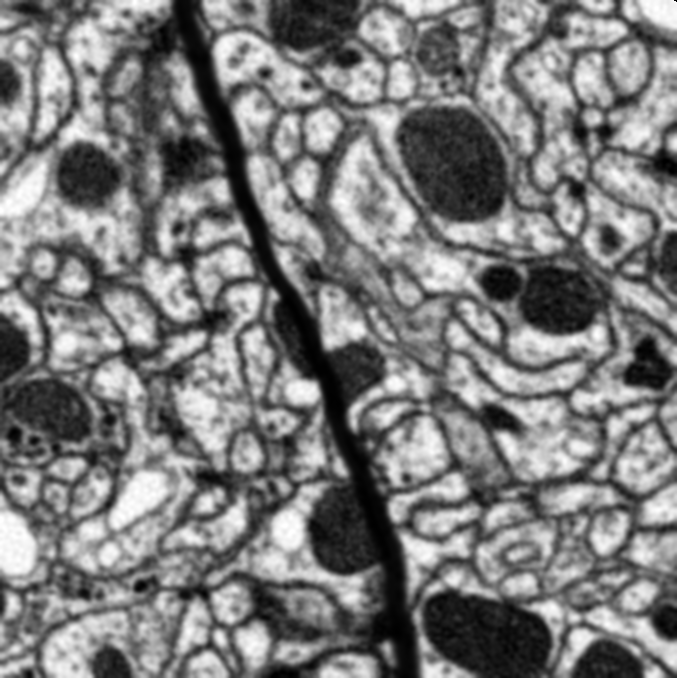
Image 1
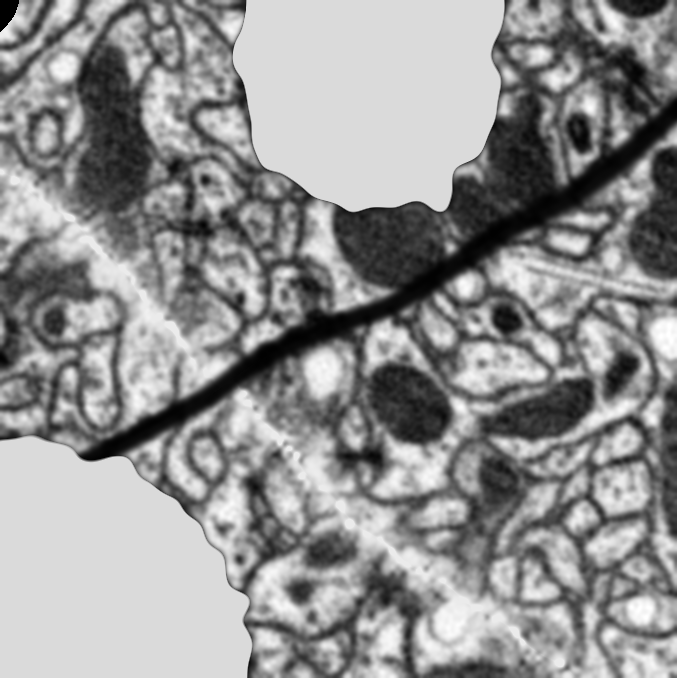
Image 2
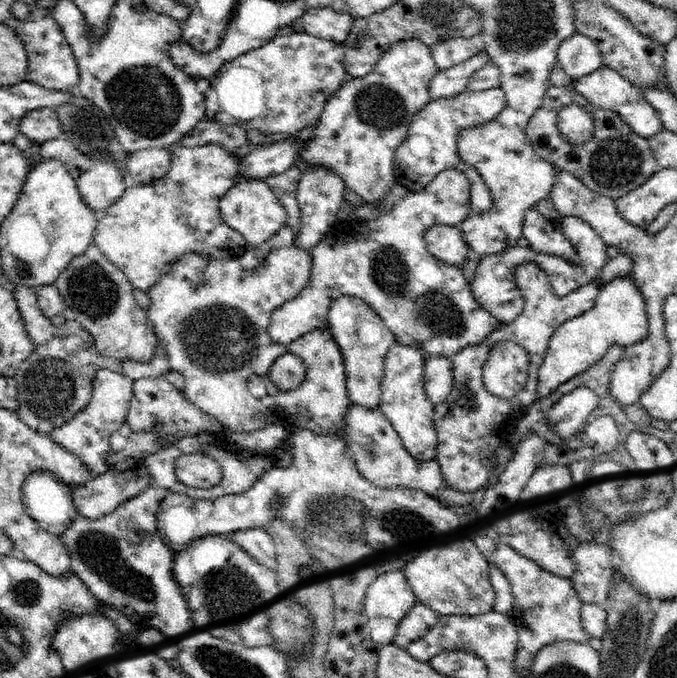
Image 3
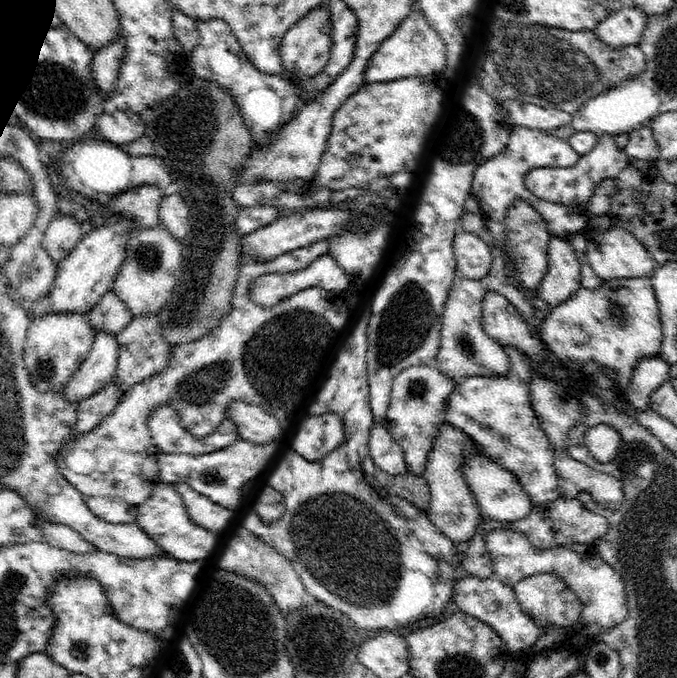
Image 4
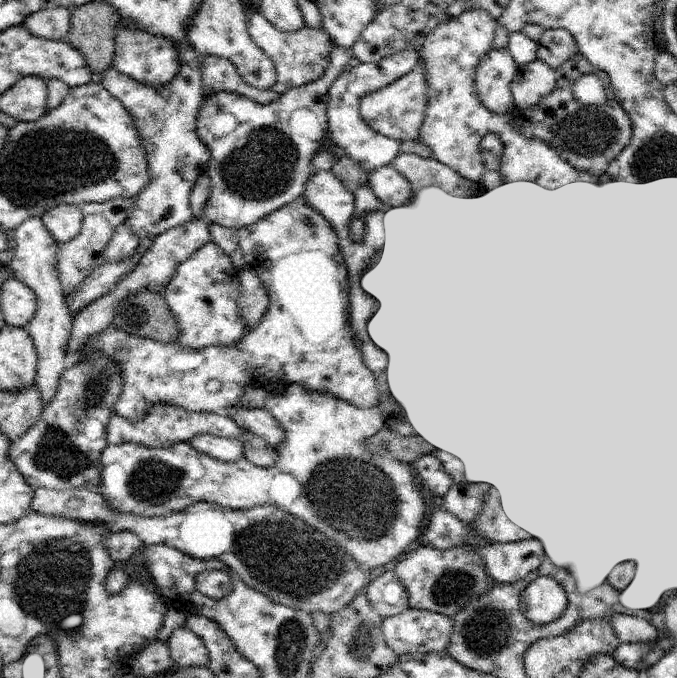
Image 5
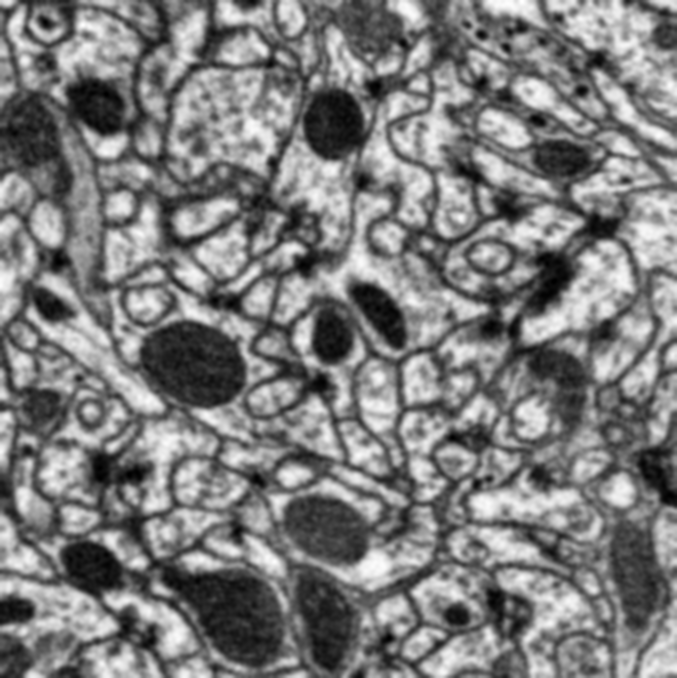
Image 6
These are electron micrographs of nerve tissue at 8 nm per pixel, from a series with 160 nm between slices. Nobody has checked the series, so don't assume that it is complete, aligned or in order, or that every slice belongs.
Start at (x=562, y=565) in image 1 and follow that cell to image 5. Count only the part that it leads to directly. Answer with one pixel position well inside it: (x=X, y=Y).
(x=35, y=262)

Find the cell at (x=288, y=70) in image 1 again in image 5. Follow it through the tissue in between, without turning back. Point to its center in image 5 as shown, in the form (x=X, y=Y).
(x=507, y=563)

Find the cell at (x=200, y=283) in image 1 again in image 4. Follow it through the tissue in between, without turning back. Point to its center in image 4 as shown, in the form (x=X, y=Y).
(x=489, y=408)

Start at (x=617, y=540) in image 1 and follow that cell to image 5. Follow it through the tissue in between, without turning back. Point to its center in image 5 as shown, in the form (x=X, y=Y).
(x=19, y=303)

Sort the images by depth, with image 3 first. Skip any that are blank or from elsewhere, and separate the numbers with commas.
3, 6, 4, 2, 5, 1

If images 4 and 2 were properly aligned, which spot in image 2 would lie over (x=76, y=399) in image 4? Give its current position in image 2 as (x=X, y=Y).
(x=614, y=444)

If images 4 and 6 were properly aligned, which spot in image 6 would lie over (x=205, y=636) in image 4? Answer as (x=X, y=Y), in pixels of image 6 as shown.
(x=224, y=643)

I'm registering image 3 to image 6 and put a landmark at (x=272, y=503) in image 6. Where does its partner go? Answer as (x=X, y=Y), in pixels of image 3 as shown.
(x=288, y=501)

